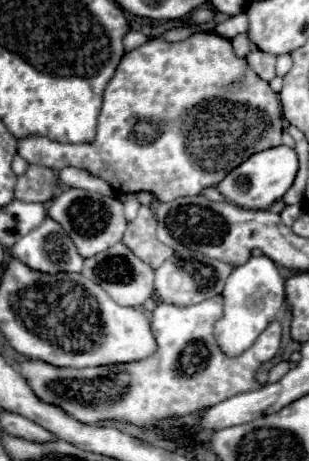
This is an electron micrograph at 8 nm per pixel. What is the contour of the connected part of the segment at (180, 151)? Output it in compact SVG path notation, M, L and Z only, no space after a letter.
M201 31L195 33L195 37L177 43L157 37L131 53L125 53L113 79L105 87L97 137L93 143L65 145L43 135L29 135L19 139L17 153L27 163L45 165L51 169L63 169L69 165L85 169L105 179L115 191L121 193L149 191L159 201L173 201L177 197L197 195L209 185L217 185L249 155L281 145L281 133L283 115L279 95L257 73L251 73L247 59L235 55L229 39L213 31Z

